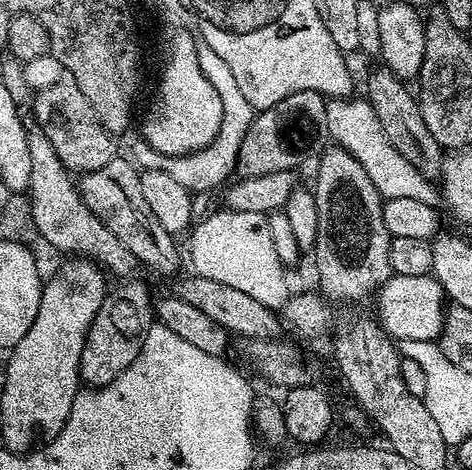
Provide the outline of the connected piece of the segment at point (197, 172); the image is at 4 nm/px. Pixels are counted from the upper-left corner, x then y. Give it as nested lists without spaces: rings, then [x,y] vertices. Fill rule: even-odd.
[[[208,49],[200,50],[199,69],[222,97],[222,125],[213,143],[207,145],[206,148],[182,157],[168,157],[165,161],[165,168],[173,175],[173,179],[177,179],[177,183],[181,183],[192,192],[220,188],[222,181],[227,180],[230,175],[232,178],[236,172],[240,141],[255,116],[255,110],[239,90],[232,72],[229,71],[229,66],[218,58],[215,52]]]

